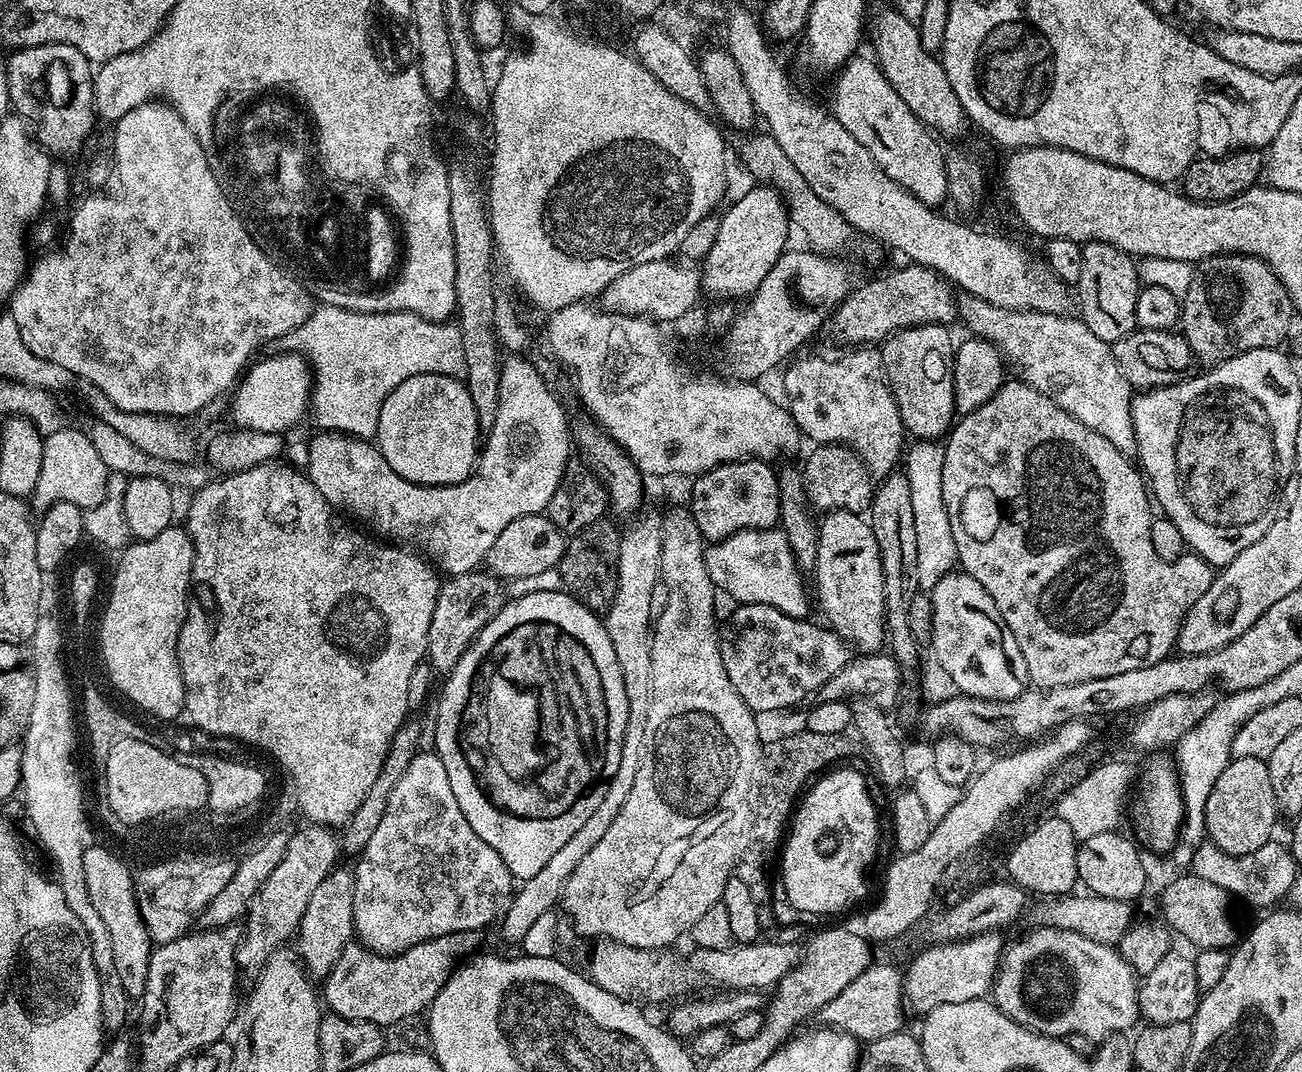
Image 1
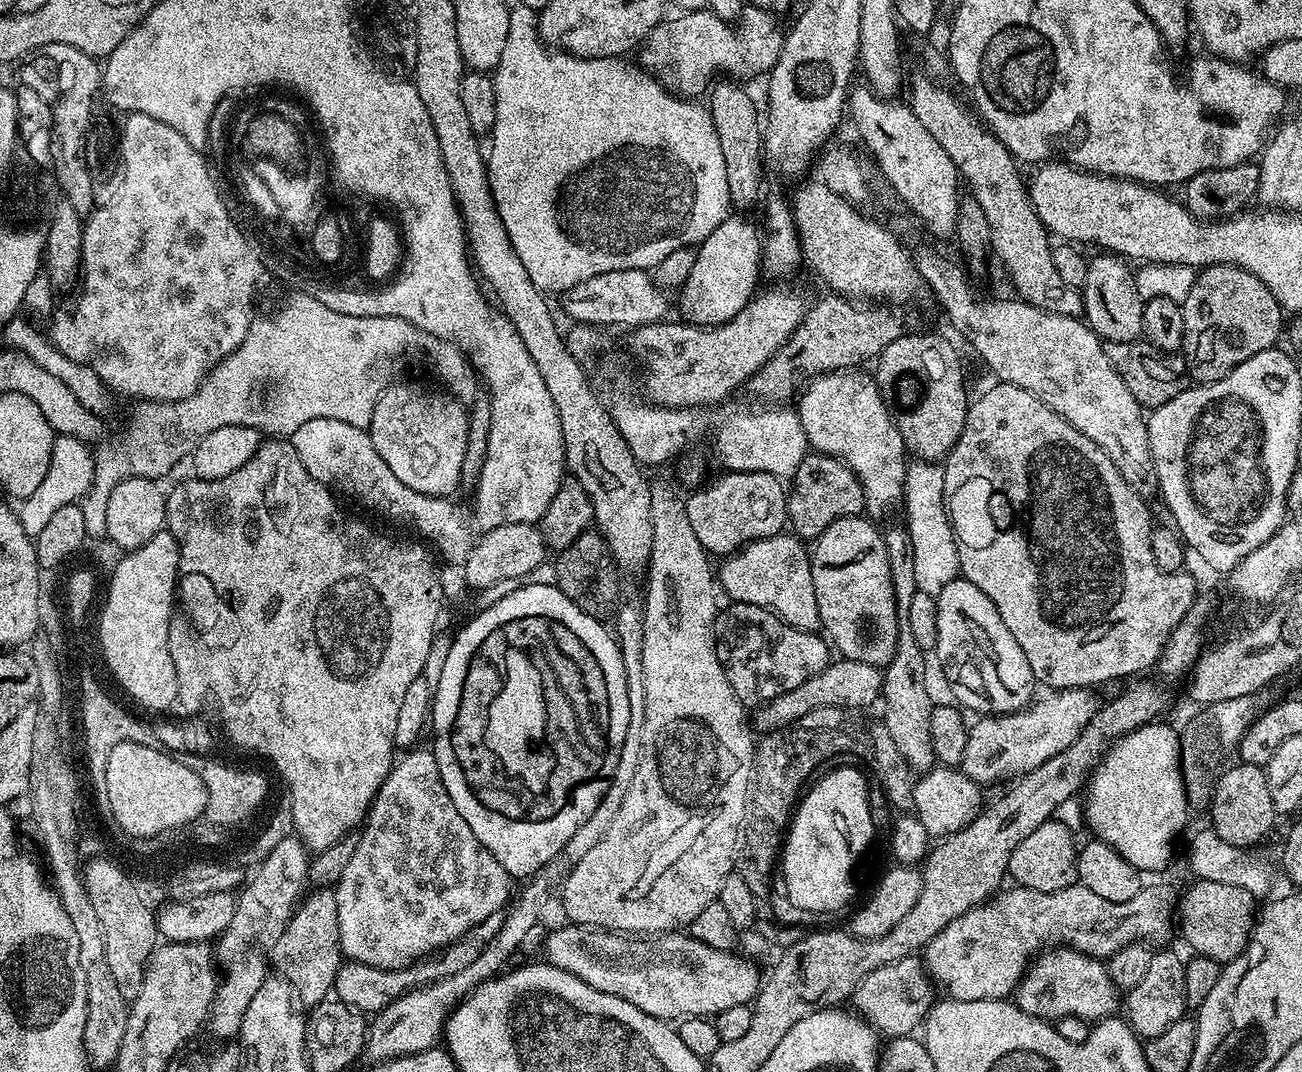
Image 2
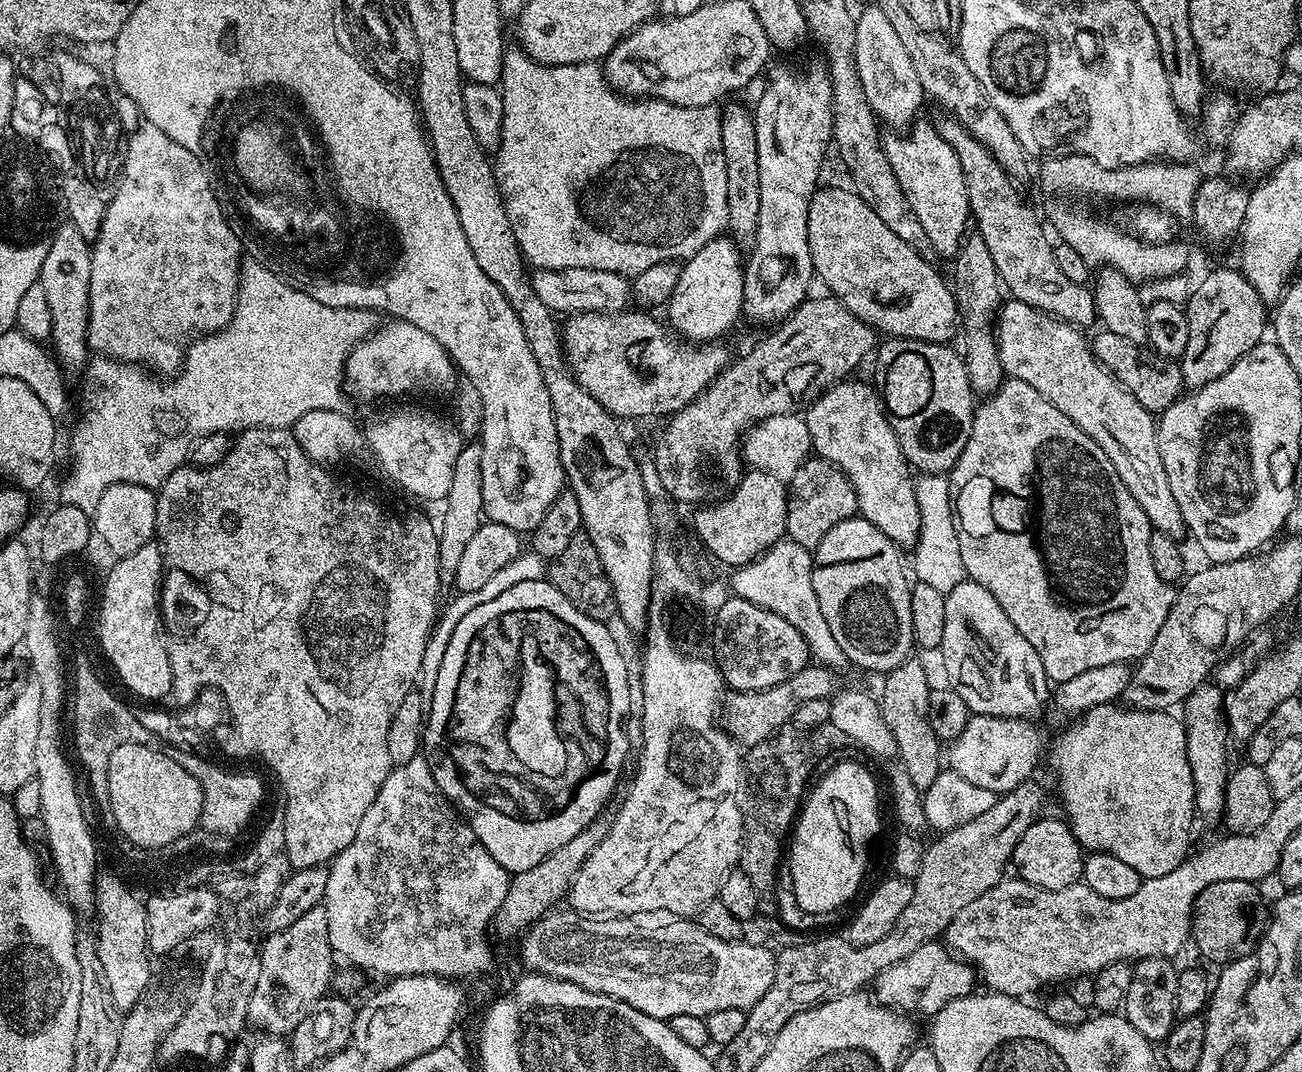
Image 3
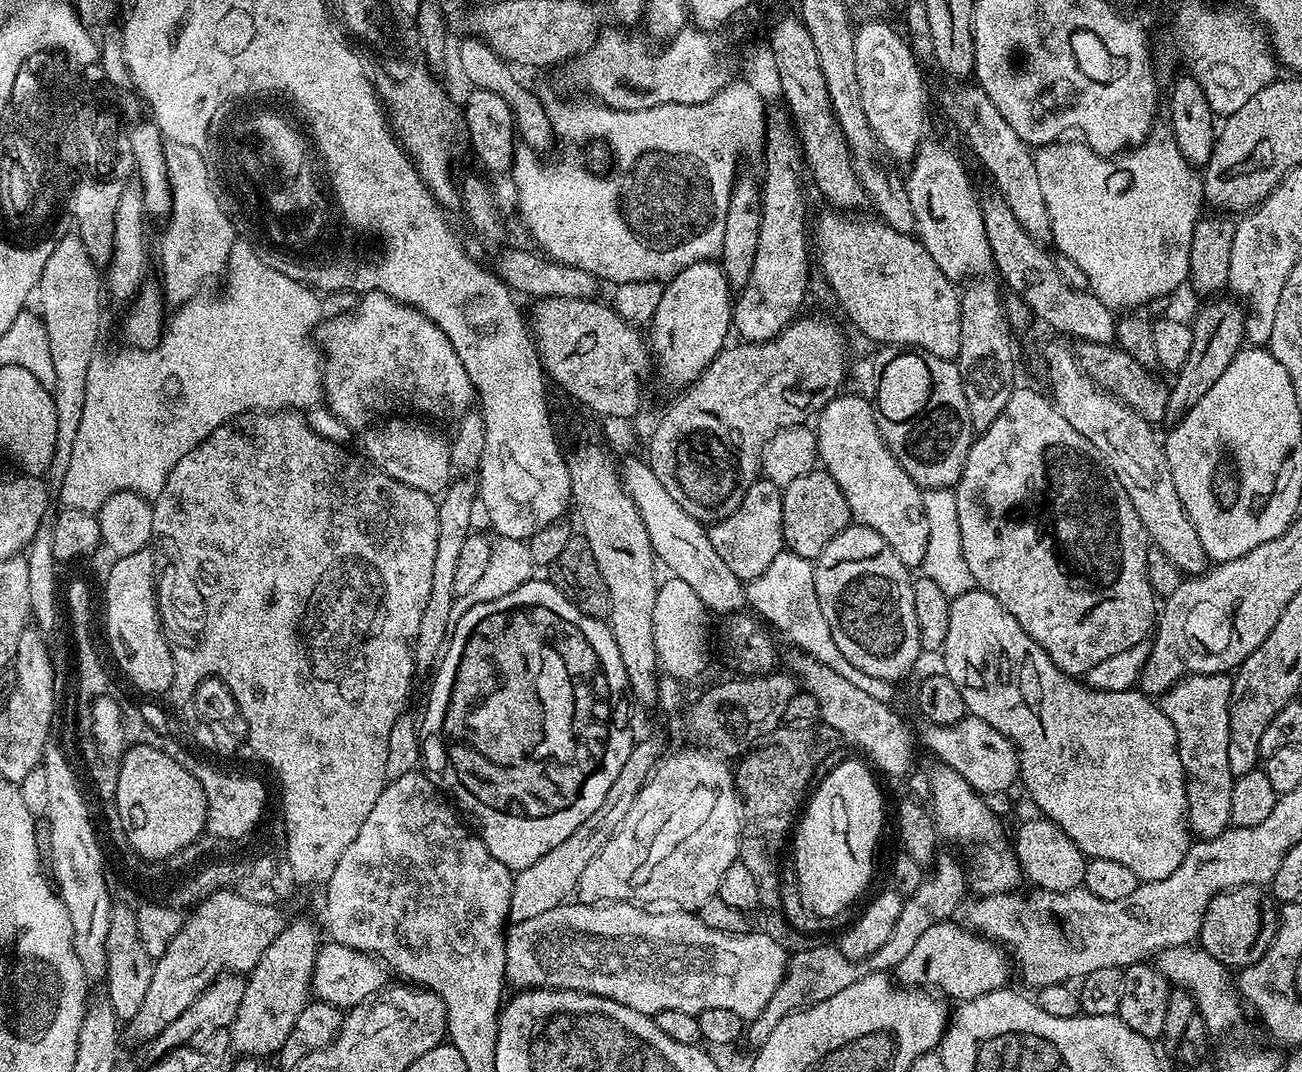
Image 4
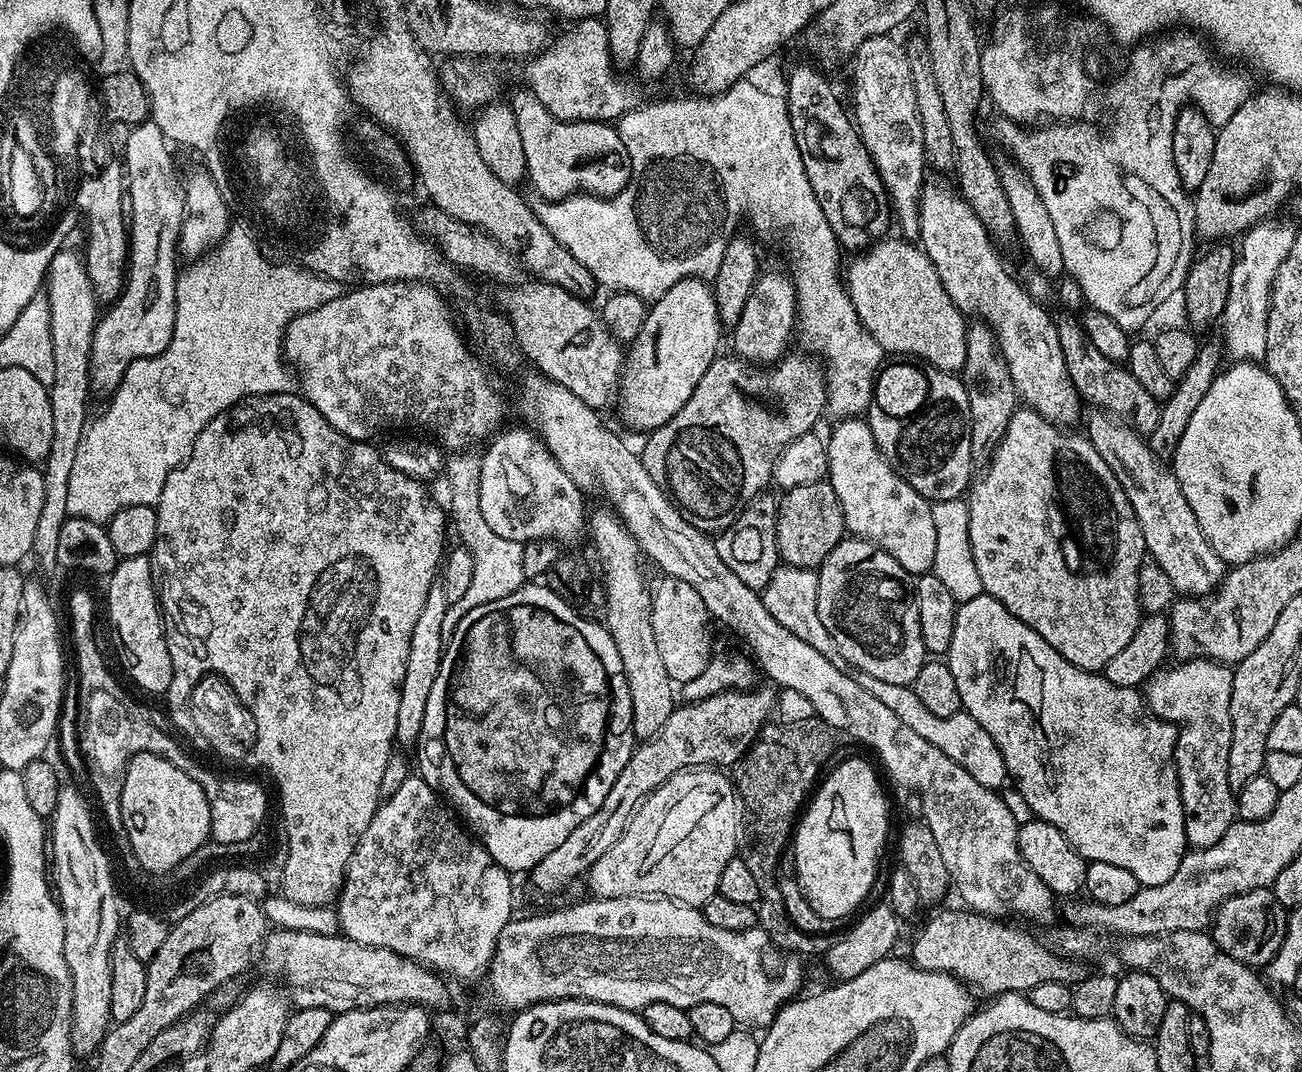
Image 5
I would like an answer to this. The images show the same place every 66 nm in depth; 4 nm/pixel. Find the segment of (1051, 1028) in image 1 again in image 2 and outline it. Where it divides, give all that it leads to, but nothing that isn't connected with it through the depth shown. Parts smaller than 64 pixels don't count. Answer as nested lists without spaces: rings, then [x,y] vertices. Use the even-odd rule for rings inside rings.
[[[1056,946],[1045,951],[1029,967],[1016,985],[1014,1002],[1026,1014],[1040,1020],[1055,1022],[1064,1016],[1077,1016],[1089,1022],[1111,1017],[1116,1008],[1118,989],[1113,984],[1105,961],[1088,956],[1067,946]]]

